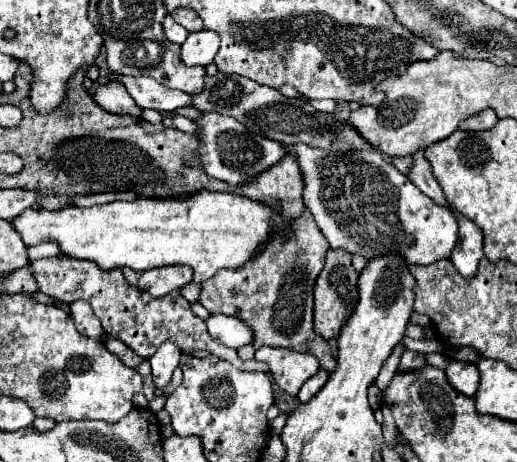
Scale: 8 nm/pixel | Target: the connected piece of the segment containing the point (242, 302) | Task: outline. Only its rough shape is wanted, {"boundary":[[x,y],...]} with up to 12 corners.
{"boundary":[[307,209],[259,259],[201,283],[263,345],[303,347],[333,373],[313,329],[329,243]]}

